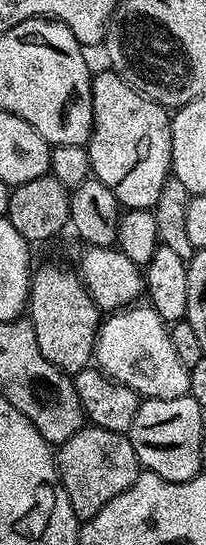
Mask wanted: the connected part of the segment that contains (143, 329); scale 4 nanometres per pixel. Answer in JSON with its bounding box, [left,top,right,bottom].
[94,305,190,399]

